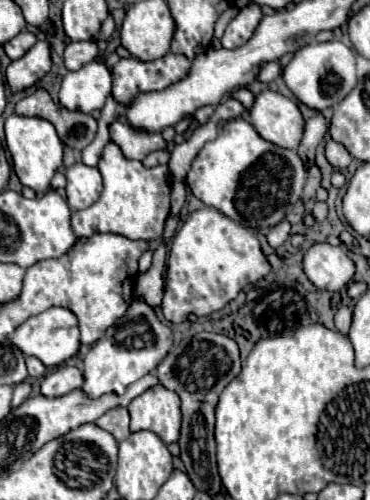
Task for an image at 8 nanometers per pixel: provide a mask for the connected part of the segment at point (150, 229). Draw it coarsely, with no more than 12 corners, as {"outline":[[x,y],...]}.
{"outline":[[109,142],[101,198],[71,214],[77,238],[155,240],[171,172],[127,160]]}

